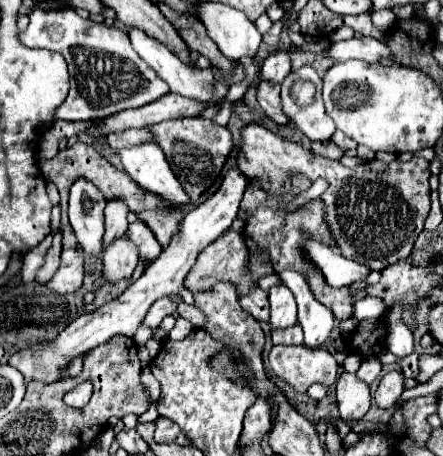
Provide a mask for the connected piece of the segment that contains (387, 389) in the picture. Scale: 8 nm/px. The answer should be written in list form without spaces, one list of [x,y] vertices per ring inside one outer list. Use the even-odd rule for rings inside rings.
[[[389,371],[381,377],[375,391],[375,401],[379,407],[393,407],[401,393],[405,391],[405,377],[401,371]]]

